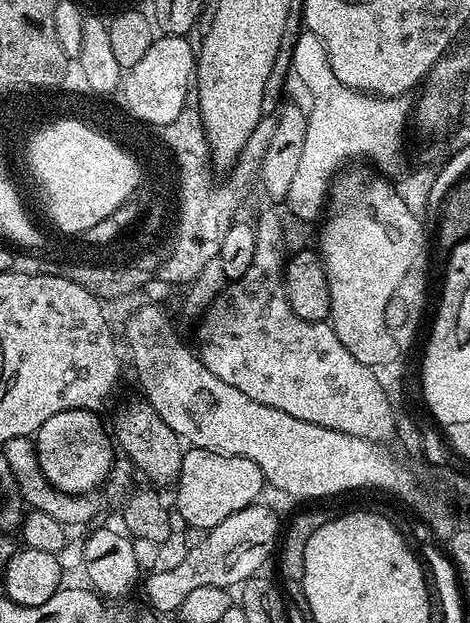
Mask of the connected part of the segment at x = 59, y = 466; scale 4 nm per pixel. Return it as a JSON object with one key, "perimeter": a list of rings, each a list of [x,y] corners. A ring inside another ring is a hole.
{"perimeter":[[[67,410],[50,416],[34,435],[38,463],[45,478],[54,489],[68,494],[87,494],[95,491],[99,482],[109,477],[112,471],[114,442],[109,431],[99,422],[91,410]]]}

